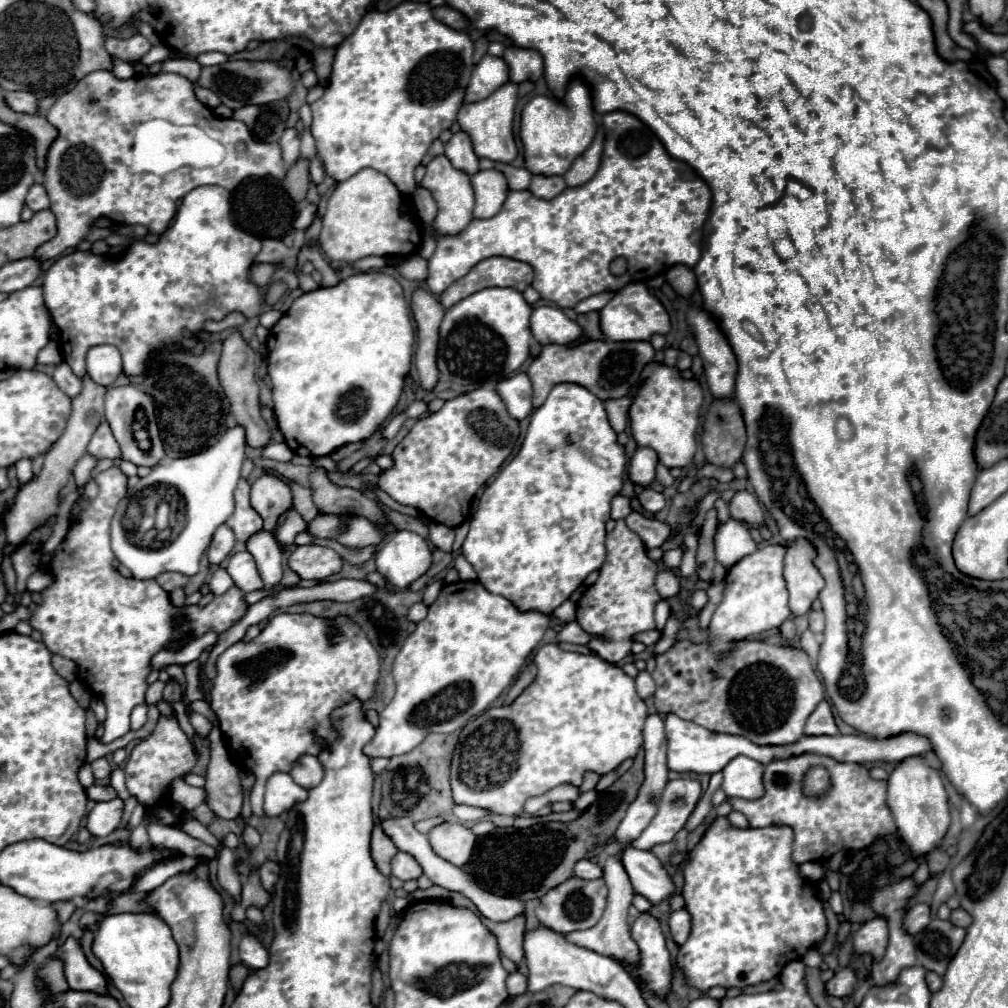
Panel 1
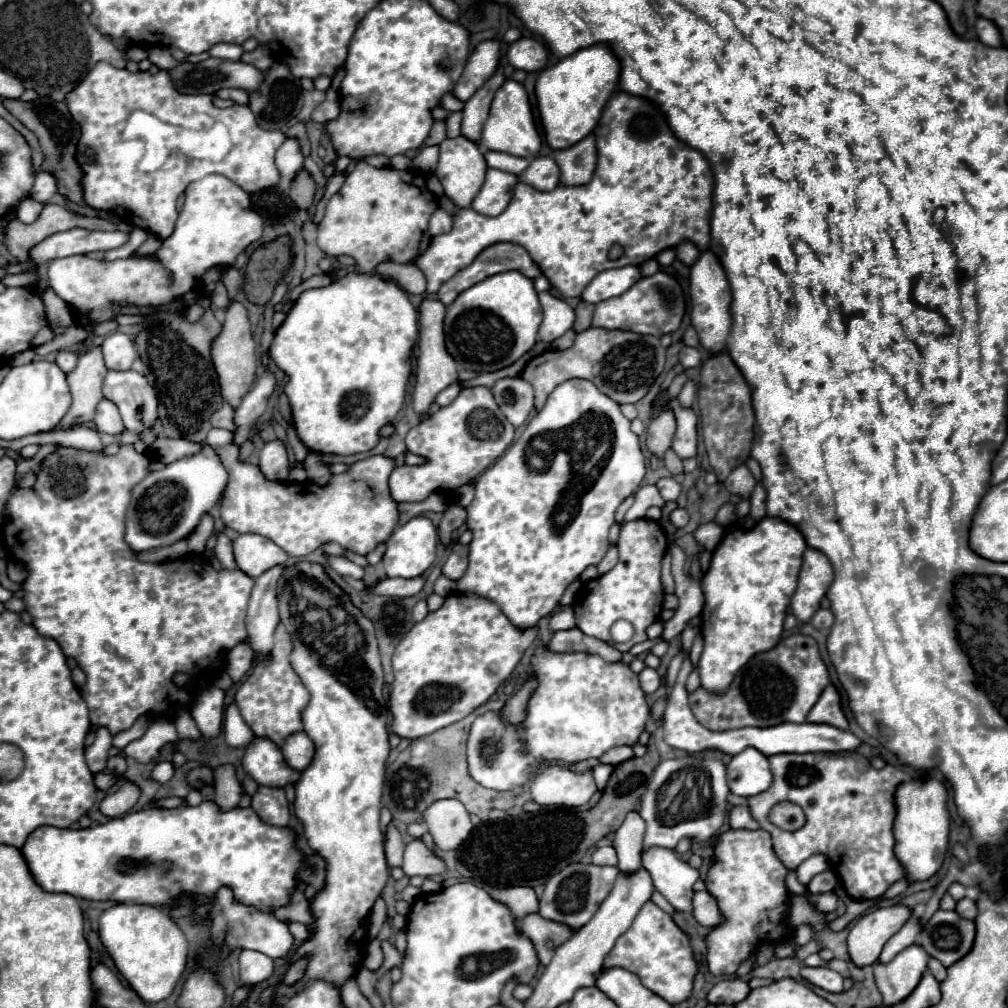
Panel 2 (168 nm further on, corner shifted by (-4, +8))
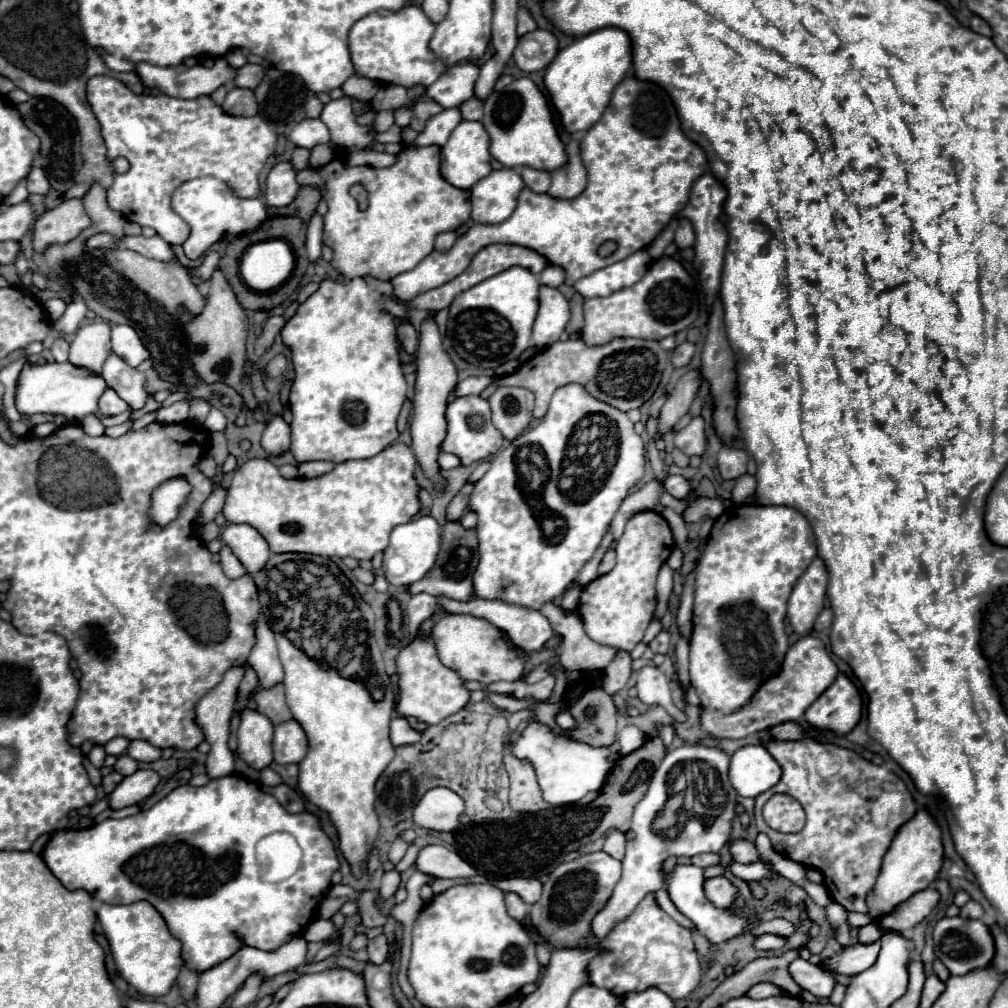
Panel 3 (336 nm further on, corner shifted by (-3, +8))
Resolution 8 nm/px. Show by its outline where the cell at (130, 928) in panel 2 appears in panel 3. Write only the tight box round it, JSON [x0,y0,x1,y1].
[97,901,181,997]

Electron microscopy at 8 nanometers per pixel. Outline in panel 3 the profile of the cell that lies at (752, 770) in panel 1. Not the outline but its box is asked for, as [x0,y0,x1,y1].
[729,745,781,797]

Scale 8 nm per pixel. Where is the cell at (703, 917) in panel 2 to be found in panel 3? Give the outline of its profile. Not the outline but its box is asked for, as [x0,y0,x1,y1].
[705,875,739,905]

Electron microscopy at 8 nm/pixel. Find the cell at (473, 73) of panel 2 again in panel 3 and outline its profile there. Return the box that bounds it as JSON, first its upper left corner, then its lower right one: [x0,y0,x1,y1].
[427,63,479,107]

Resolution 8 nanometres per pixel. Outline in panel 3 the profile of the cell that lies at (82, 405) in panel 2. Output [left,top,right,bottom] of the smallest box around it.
[69,319,111,373]

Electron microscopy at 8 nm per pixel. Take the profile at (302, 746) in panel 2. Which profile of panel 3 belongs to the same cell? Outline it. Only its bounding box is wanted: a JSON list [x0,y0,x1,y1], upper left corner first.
[271,719,307,763]

